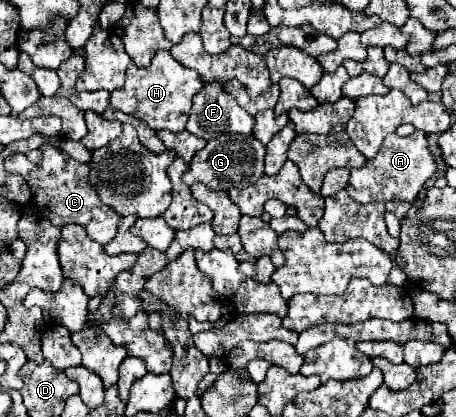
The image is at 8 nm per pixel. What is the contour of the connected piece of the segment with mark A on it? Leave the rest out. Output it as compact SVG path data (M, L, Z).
M420 130L404 138L398 134L388 134L374 160L368 160L362 168L350 170L350 182L346 186L346 192L363 204L390 200L413 202L424 182L436 172L434 160L436 158L428 148L426 134L422 134Z

